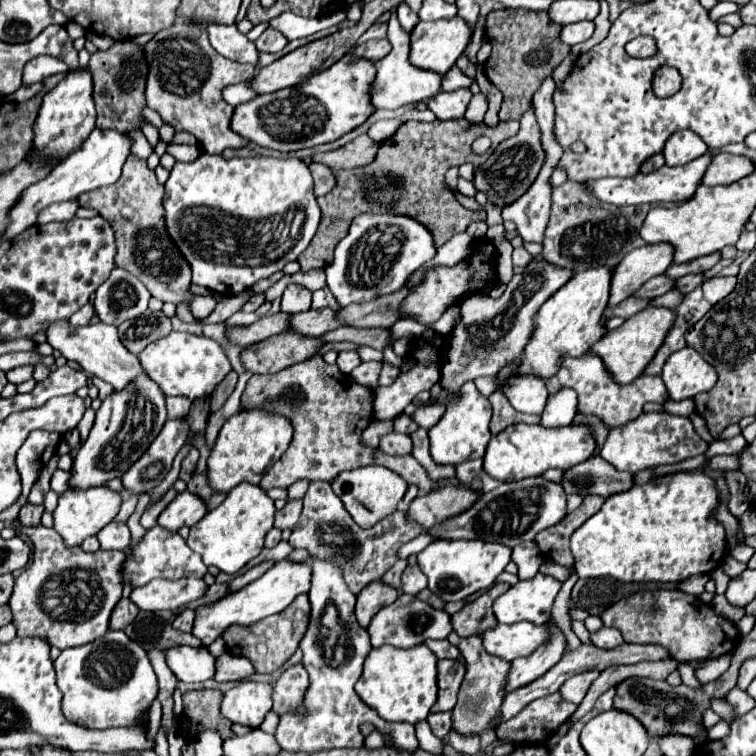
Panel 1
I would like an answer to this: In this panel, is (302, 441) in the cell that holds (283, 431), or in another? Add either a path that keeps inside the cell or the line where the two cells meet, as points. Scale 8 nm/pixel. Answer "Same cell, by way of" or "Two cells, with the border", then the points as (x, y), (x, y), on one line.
Two cells, with the border (242, 410), (258, 407), (271, 413), (285, 416), (293, 424), (294, 435), (289, 448), (276, 464), (272, 464), (266, 470), (260, 484)

